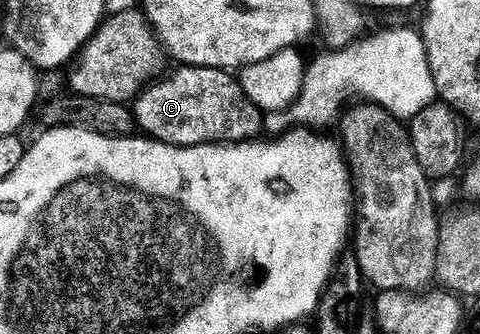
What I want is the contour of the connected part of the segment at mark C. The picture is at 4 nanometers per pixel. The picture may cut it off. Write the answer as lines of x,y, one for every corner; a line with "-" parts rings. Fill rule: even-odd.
181,66
174,74
167,74
146,86
132,103
133,119
142,135
168,146
207,146
214,142
252,142
262,133
262,110
251,104
230,71

